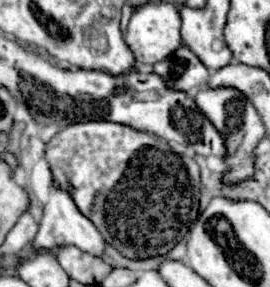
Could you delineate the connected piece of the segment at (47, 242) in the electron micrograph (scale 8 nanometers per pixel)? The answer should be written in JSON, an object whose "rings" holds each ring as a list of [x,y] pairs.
{"rings":[[[55,182],[51,184],[49,202],[45,204],[45,214],[43,214],[43,220],[41,220],[41,226],[33,244],[35,244],[35,250],[55,250],[59,246],[73,244],[93,256],[103,256],[103,248],[105,248],[105,240],[101,232],[95,228],[95,224],[79,212],[77,204],[71,200],[71,194],[63,192],[63,188],[59,188]]]}

